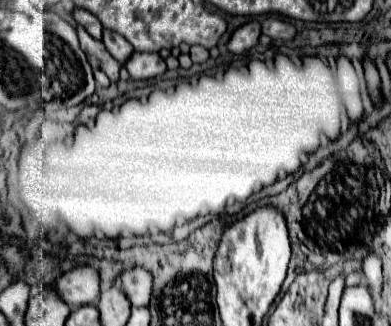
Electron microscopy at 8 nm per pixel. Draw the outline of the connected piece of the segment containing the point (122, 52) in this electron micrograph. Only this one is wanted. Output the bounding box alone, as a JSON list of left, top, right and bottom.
[102,29,134,63]

